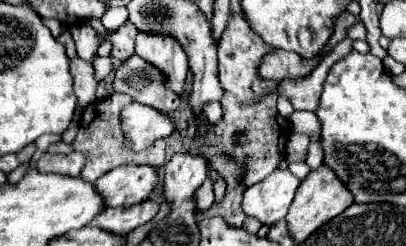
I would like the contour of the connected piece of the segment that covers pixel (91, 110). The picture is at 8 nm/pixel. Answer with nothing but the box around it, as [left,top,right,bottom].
[73,93,165,183]

